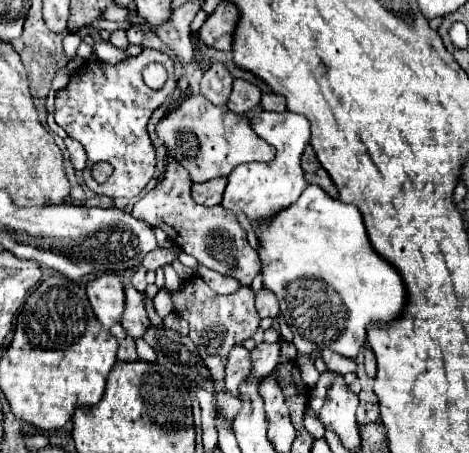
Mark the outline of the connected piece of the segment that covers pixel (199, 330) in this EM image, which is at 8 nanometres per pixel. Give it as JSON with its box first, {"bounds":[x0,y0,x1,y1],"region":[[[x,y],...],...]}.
{"bounds":[170,275,260,421],"region":[[[194,275],[192,279],[184,281],[180,289],[170,293],[172,303],[174,303],[174,315],[186,319],[190,323],[190,339],[194,341],[194,345],[198,347],[198,353],[204,361],[204,365],[210,369],[212,379],[214,379],[214,387],[218,393],[218,403],[216,409],[218,413],[222,413],[228,421],[232,421],[232,417],[240,411],[240,401],[236,397],[226,395],[226,387],[224,387],[224,367],[228,361],[228,353],[232,347],[242,345],[244,341],[252,339],[256,329],[260,327],[260,317],[254,309],[254,291],[250,287],[242,287],[240,291],[232,293],[232,295],[216,295],[202,277]]]}

